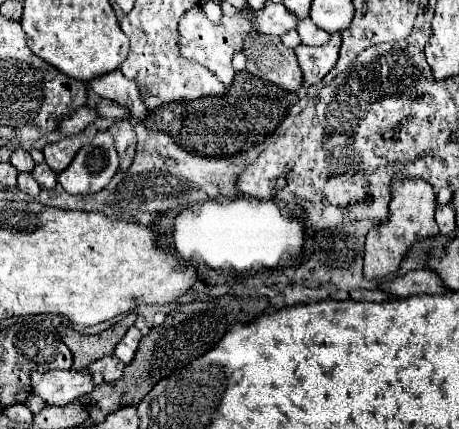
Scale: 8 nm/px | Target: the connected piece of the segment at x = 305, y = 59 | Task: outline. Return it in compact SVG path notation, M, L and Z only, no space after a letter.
M334 33L330 37L330 41L320 45L320 47L300 45L296 49L296 57L298 57L298 63L302 67L306 83L310 83L310 85L320 83L322 77L336 65L340 43L342 43L340 33Z

